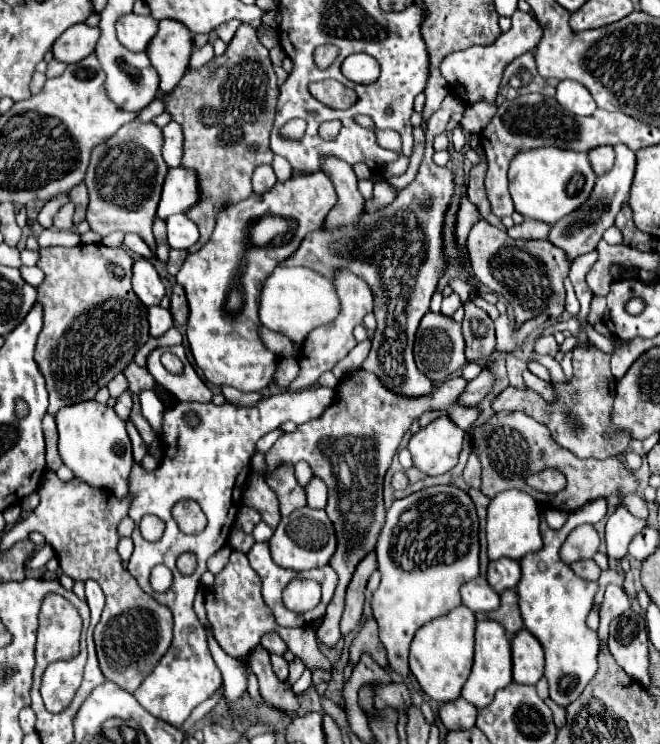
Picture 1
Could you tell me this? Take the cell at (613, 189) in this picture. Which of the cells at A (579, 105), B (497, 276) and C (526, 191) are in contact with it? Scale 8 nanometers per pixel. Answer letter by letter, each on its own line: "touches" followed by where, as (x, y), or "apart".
A: apart
B: touches (560, 249)
C: touches (580, 206)

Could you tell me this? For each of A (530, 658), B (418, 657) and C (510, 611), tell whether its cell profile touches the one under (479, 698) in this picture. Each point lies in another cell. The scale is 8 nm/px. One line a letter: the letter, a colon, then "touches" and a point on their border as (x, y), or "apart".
A: touches (511, 660)
B: touches (472, 659)
C: touches (501, 626)

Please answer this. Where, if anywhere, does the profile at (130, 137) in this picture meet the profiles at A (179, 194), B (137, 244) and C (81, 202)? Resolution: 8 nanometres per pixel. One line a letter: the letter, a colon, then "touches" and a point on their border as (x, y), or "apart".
A: touches (160, 192)
B: touches (142, 239)
C: touches (88, 199)

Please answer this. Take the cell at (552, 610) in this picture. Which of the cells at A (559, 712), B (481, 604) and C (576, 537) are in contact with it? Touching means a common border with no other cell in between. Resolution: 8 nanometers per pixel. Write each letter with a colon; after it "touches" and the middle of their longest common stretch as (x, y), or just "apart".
A: touches (557, 702)
B: apart
C: touches (565, 540)

